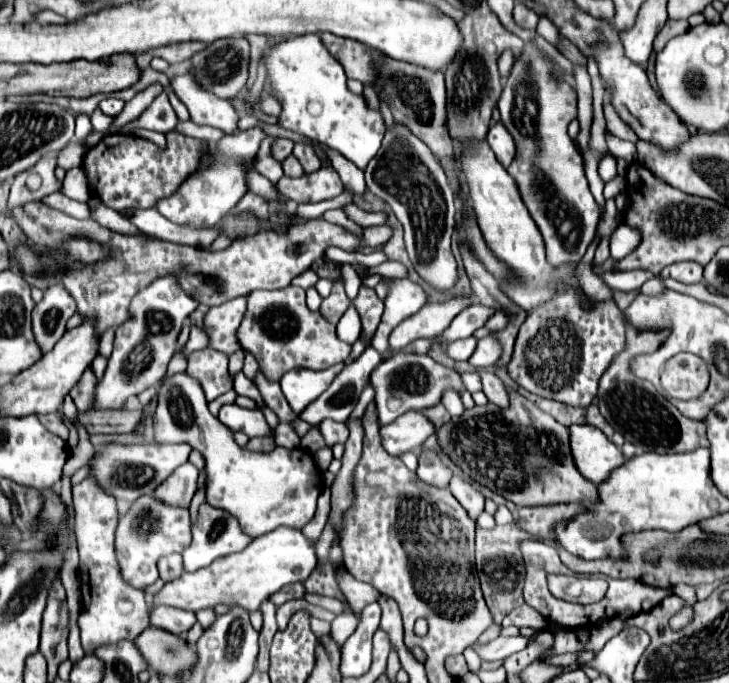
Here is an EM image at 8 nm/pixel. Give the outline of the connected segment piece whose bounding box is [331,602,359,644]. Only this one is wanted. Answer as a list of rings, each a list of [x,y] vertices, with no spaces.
[[[343,602],[343,612],[331,622],[331,634],[333,634],[333,638],[339,642],[339,644],[343,644],[353,632],[355,632],[355,628],[357,628],[357,614],[355,614],[355,610],[351,608],[351,604],[349,602]]]

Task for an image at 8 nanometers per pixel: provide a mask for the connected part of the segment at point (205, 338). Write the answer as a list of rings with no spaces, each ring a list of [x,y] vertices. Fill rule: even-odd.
[[[191,326],[191,336],[189,342],[185,344],[185,356],[189,356],[193,350],[201,350],[207,346],[209,346],[209,334],[199,326]]]

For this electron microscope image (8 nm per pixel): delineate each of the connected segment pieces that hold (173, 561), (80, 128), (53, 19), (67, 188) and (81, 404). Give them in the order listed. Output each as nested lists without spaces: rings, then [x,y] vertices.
[[[171,554],[167,558],[159,560],[159,574],[165,582],[179,578],[183,574],[183,564],[181,564],[181,554]]]
[[[79,114],[79,116],[77,116],[75,136],[77,136],[79,140],[85,140],[91,132],[93,132],[93,126],[91,126],[91,122],[89,122],[89,116],[87,116],[87,114]]]
[[[49,10],[37,12],[37,14],[35,14],[35,20],[37,20],[37,22],[41,22],[41,24],[63,24],[63,22],[67,22],[67,20],[63,20],[59,14],[49,12]]]
[[[71,168],[63,180],[63,190],[65,196],[77,200],[77,202],[87,202],[91,192],[89,192],[89,184],[85,184],[85,172],[81,172],[79,168]]]
[[[87,368],[85,370],[85,376],[81,376],[77,388],[73,388],[73,392],[69,392],[69,396],[73,398],[75,406],[85,412],[85,410],[91,410],[91,400],[93,400],[93,390],[95,390],[95,384],[97,384],[97,378],[93,374],[93,368]]]

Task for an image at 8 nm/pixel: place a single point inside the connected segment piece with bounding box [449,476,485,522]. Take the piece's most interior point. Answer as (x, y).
(463, 489)

